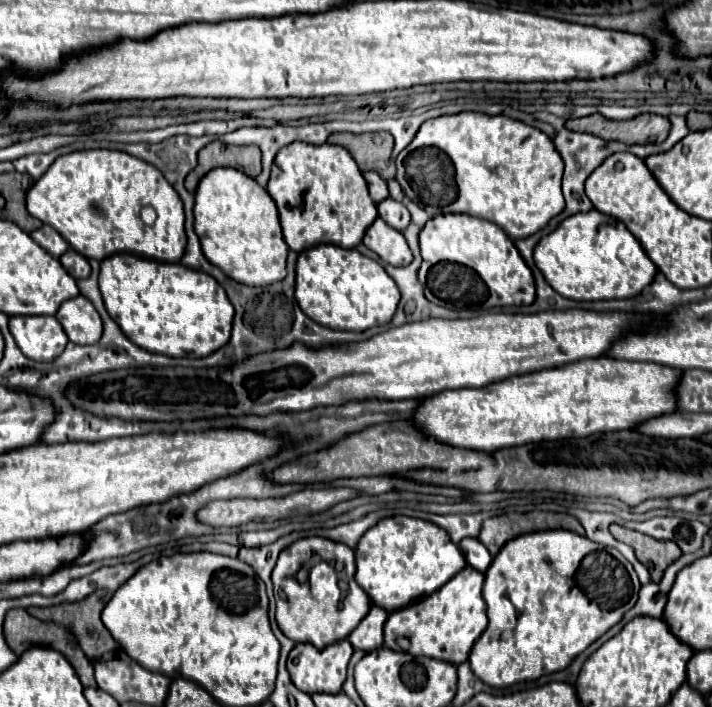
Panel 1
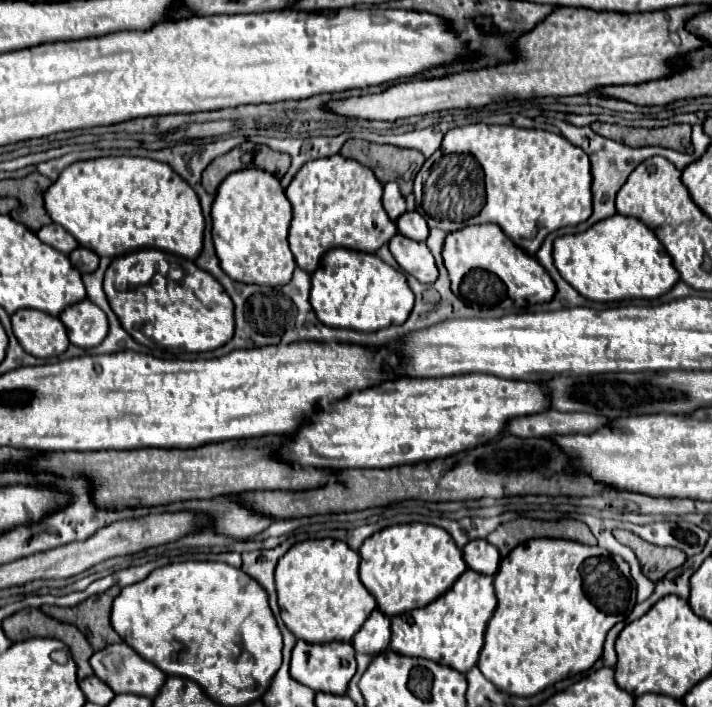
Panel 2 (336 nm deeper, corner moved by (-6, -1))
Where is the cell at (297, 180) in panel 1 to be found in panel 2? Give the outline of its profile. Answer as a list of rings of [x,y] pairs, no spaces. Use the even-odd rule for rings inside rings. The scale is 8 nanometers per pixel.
[[[332,155],[306,163],[286,189],[294,219],[290,223],[290,251],[300,269],[314,273],[322,255],[334,247],[346,247],[364,253],[376,253],[396,233],[396,225],[382,207],[382,185],[378,179],[352,159]]]

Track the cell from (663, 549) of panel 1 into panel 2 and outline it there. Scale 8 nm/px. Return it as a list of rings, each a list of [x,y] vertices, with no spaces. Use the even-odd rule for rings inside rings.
[[[616,529],[612,531],[612,535],[626,547],[630,547],[640,565],[642,565],[642,571],[648,579],[652,579],[654,583],[660,581],[668,571],[684,565],[686,561],[686,555],[680,551],[680,549],[674,549],[674,547],[656,547],[656,545],[650,545],[646,541],[642,541],[638,535],[630,533],[630,531],[622,531],[622,529]]]

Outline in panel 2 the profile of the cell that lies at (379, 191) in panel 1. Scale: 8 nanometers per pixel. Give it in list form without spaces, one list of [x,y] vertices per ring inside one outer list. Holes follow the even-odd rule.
[[[396,183],[384,185],[384,209],[392,221],[396,221],[400,215],[406,213],[406,201],[400,195],[400,189]]]

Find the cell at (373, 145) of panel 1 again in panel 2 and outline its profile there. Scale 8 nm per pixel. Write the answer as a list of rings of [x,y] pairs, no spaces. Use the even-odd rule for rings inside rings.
[[[348,139],[340,149],[340,155],[368,167],[380,183],[396,181],[404,189],[404,195],[412,191],[414,177],[426,161],[426,157],[416,149],[376,145],[364,139]]]

